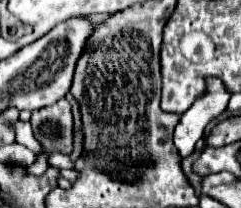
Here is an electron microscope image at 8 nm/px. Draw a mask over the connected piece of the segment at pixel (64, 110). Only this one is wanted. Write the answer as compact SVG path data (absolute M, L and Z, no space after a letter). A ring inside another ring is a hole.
M63 97L59 99L59 103L35 111L31 115L31 125L33 125L33 135L41 143L43 151L37 155L37 161L27 169L33 171L33 175L41 175L49 167L51 153L69 155L73 151L71 103Z

